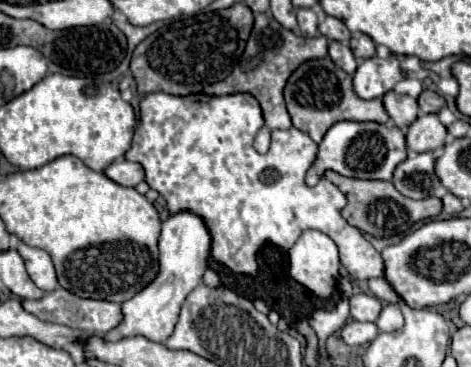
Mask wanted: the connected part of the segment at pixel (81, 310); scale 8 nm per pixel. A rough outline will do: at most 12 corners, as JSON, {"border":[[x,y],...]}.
{"border":[[58,288],[22,308],[50,324],[106,334],[120,304]]}

